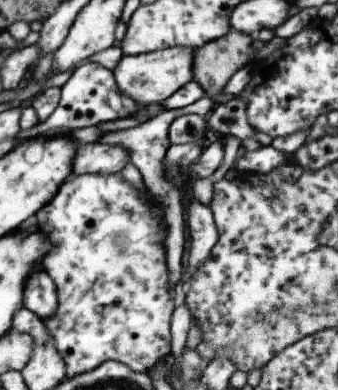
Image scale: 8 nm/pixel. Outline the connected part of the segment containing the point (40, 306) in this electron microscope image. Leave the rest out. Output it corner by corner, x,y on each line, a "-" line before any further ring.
40,270
26,279
23,305
40,320
54,314
57,307
56,287
49,275

